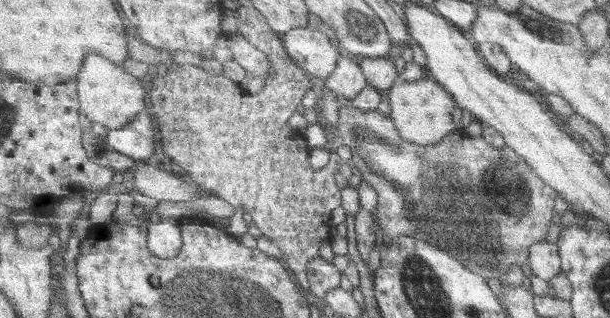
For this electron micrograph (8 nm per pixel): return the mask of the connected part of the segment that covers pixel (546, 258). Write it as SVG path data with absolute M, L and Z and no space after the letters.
M537 242L530 247L529 266L532 273L551 281L562 270L556 243Z

